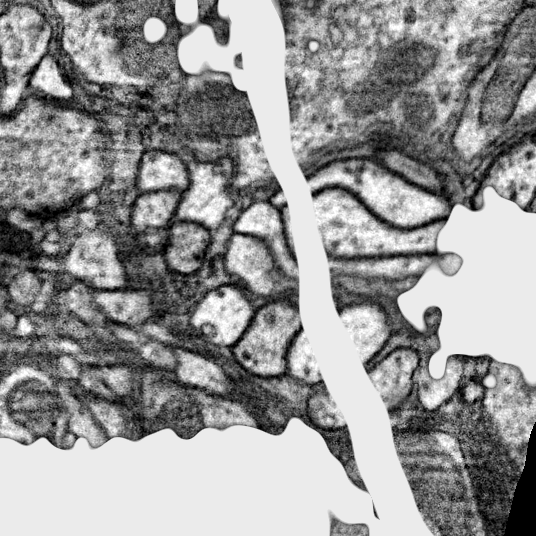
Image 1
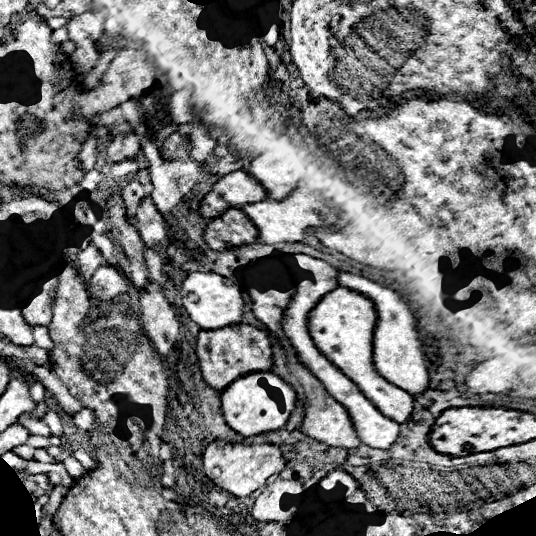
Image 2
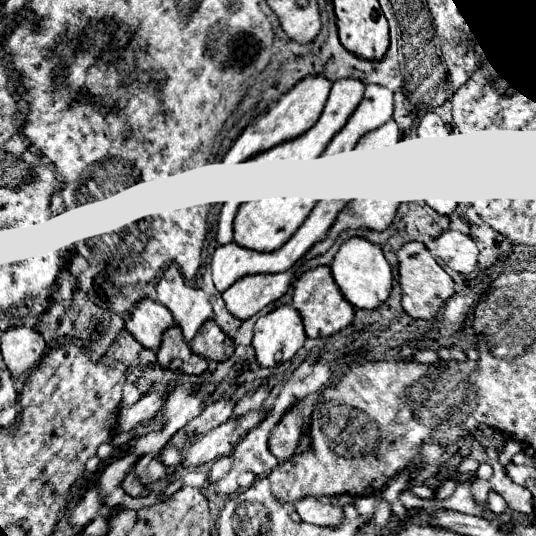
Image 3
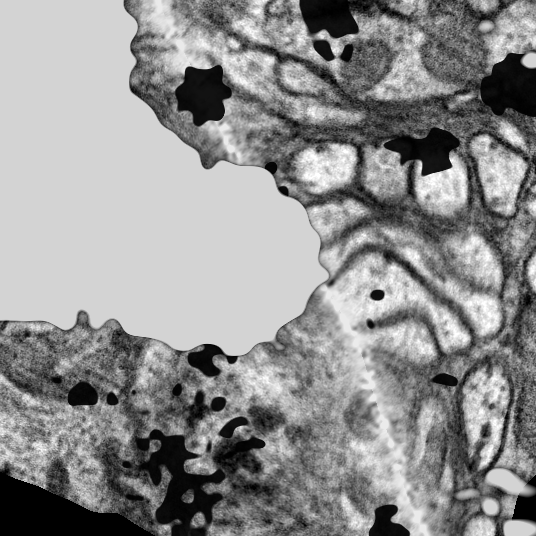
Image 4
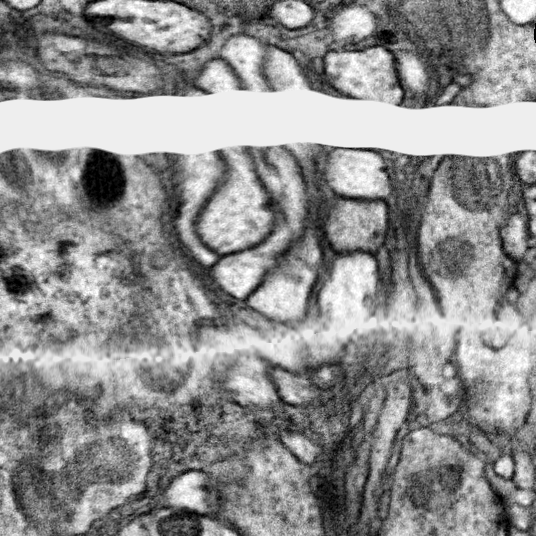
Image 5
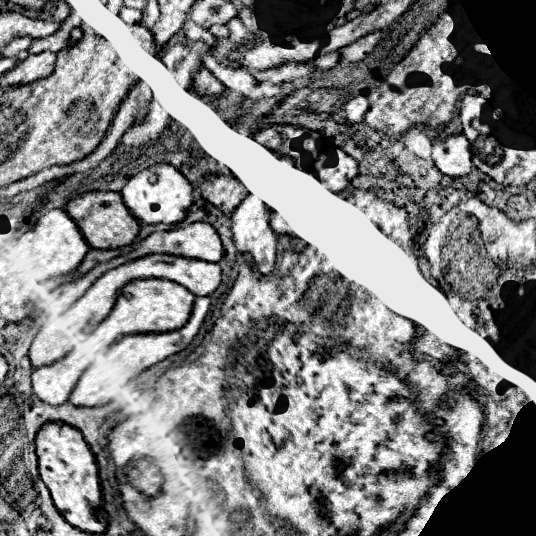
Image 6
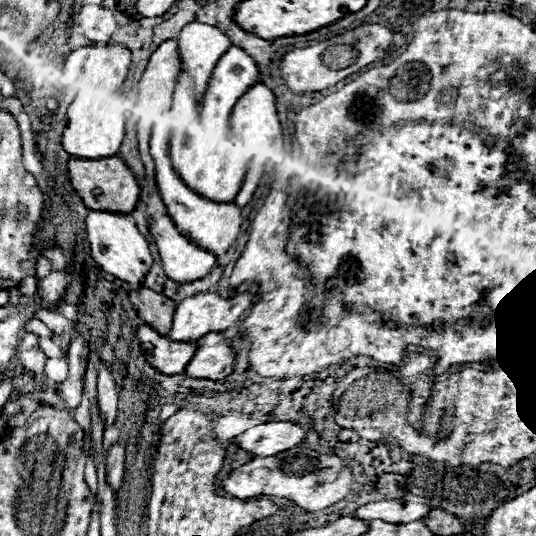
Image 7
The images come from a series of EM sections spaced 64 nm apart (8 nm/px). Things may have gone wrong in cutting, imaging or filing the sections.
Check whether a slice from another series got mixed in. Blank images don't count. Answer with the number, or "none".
none

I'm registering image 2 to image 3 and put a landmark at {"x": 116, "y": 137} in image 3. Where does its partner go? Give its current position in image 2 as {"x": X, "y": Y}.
{"x": 418, "y": 181}

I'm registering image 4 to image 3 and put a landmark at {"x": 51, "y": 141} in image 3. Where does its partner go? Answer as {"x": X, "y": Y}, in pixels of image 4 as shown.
{"x": 155, "y": 367}

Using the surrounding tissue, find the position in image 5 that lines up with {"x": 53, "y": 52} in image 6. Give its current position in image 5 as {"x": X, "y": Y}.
{"x": 520, "y": 261}

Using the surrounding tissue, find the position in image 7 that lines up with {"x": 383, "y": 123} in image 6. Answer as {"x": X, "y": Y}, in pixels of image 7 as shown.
{"x": 197, "y": 416}

